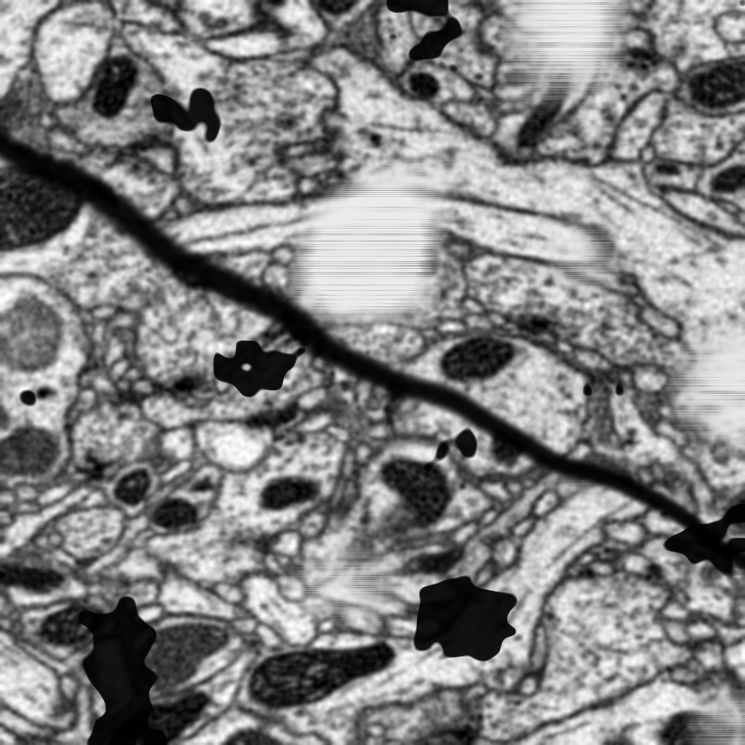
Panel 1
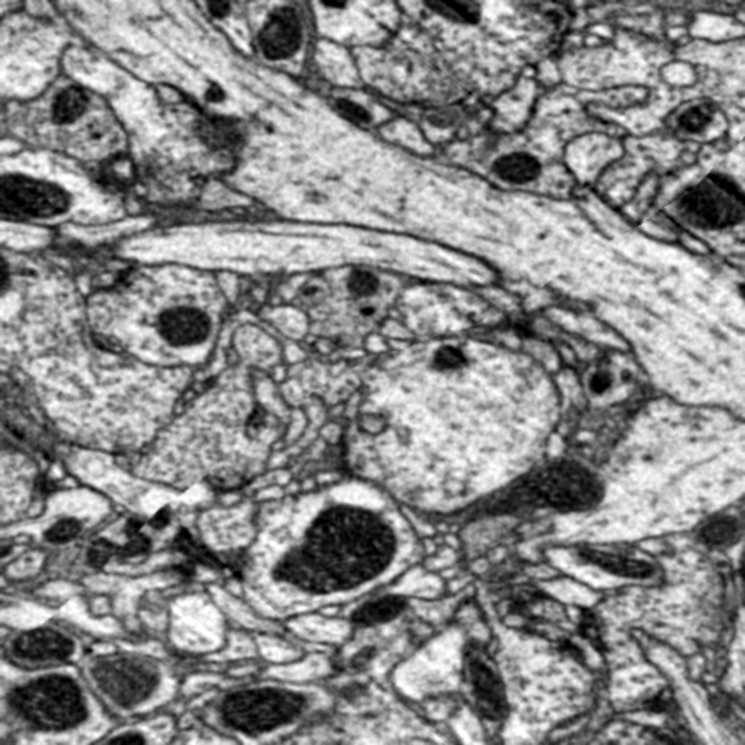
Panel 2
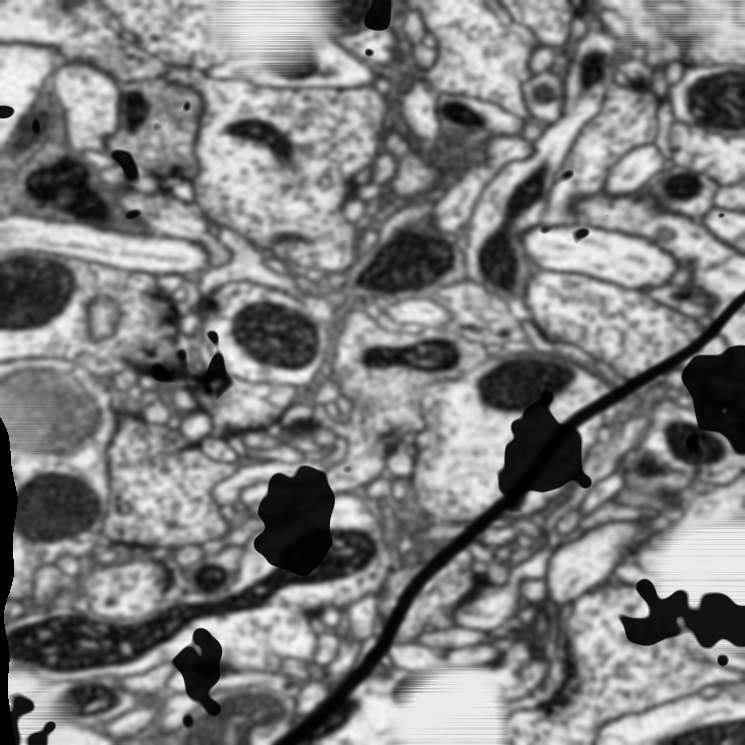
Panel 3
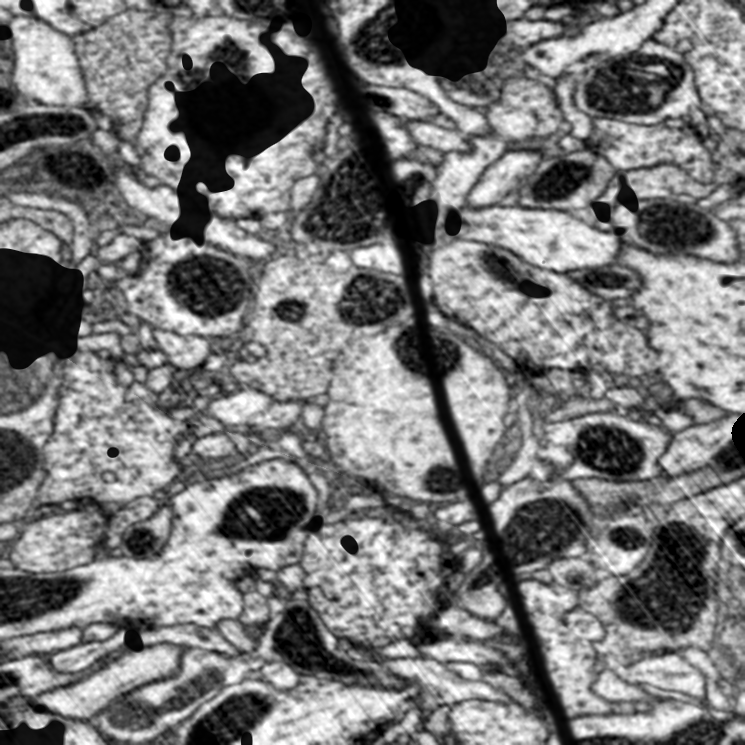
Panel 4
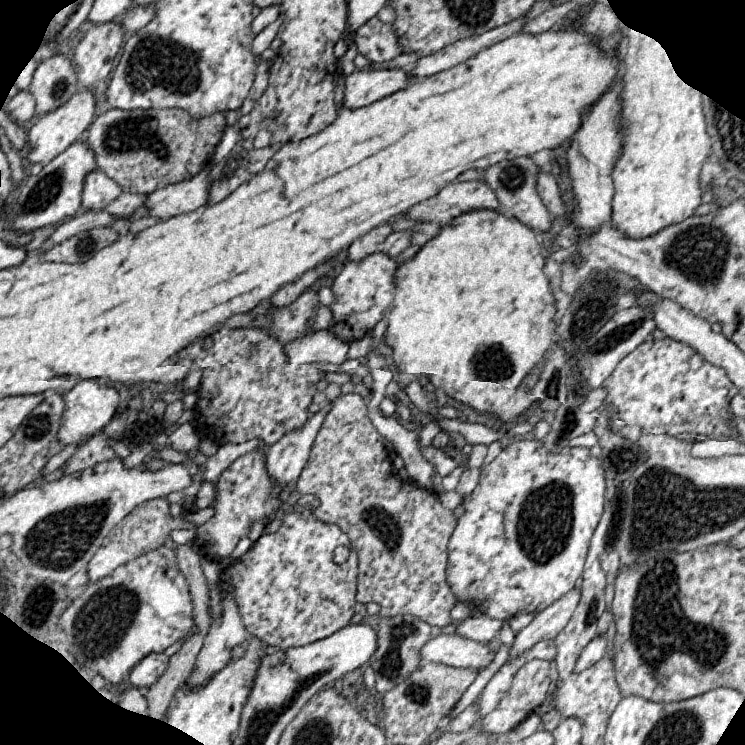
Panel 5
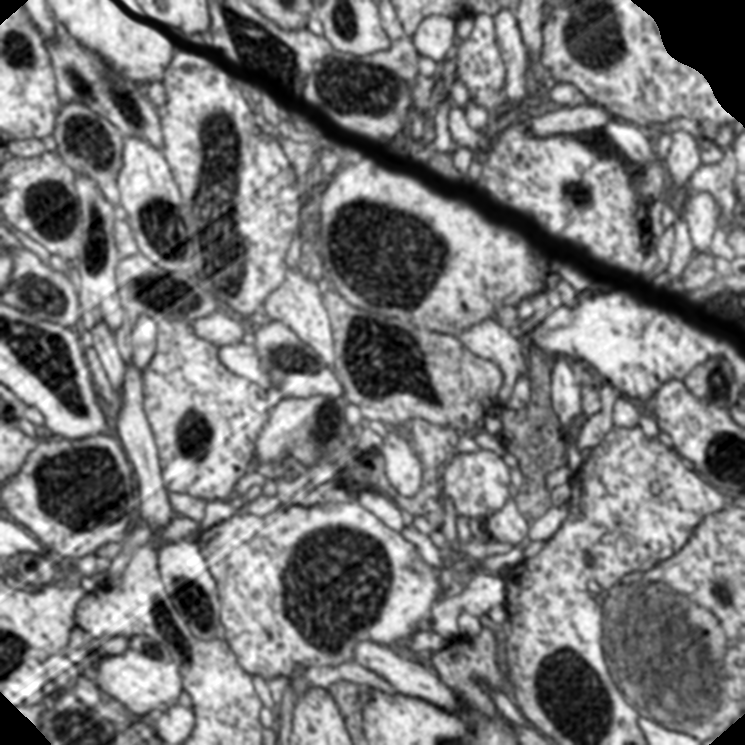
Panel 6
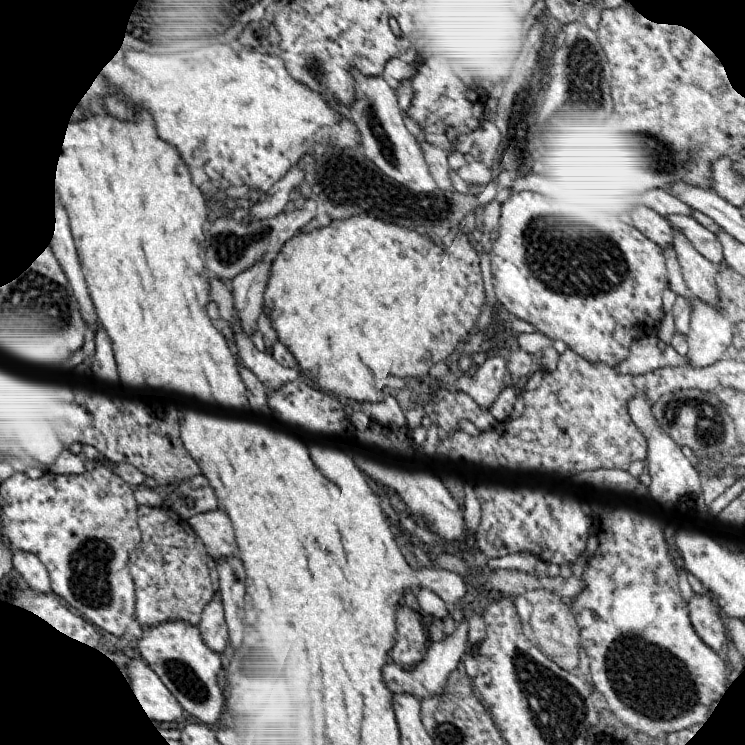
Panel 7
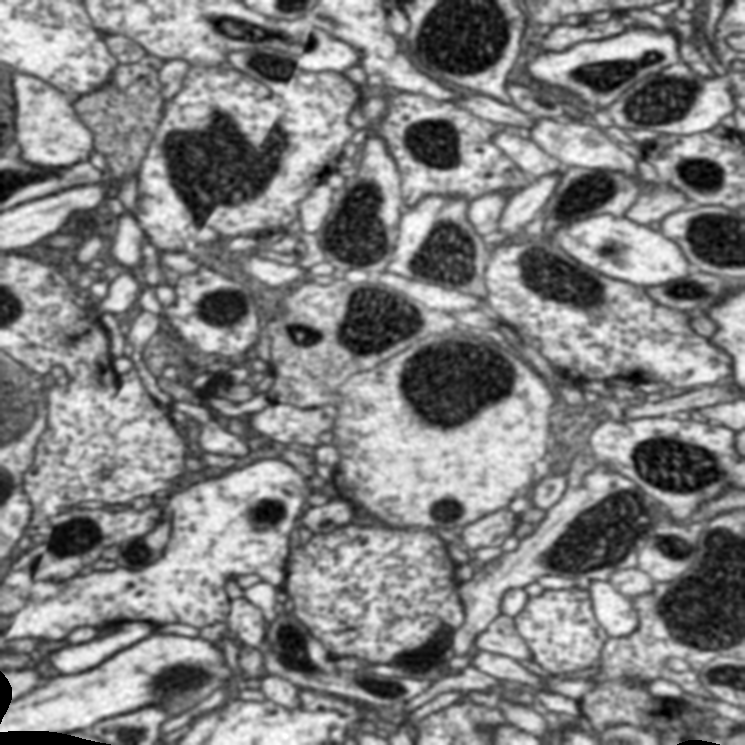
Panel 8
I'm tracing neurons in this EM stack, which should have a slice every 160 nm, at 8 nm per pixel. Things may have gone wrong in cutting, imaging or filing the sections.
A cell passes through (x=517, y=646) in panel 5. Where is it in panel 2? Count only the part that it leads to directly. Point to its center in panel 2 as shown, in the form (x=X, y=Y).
(x=313, y=627)

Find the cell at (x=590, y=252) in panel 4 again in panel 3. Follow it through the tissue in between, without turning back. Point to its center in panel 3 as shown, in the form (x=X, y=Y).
(x=632, y=262)

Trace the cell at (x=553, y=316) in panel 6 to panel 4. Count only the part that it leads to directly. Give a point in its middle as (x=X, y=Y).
(x=225, y=529)

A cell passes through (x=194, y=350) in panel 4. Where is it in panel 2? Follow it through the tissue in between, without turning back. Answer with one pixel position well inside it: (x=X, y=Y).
(x=15, y=308)

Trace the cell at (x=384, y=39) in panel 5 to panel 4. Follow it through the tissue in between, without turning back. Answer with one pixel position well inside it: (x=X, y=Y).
(x=630, y=147)

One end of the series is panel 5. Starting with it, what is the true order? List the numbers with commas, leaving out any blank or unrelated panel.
5, 7, 2, 1, 3, 4, 8, 6

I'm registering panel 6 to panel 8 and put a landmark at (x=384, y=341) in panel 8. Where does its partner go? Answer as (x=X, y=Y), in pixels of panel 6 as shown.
(x=388, y=346)

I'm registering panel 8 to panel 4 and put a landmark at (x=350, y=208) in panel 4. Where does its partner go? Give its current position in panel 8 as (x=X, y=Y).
(x=350, y=229)

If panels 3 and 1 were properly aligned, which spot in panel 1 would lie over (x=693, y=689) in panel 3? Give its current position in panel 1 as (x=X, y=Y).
(x=670, y=672)

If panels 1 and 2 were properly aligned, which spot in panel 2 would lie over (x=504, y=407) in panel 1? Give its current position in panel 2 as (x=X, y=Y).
(x=477, y=418)

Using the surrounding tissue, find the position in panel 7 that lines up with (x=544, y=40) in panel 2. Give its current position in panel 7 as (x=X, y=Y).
(x=45, y=487)

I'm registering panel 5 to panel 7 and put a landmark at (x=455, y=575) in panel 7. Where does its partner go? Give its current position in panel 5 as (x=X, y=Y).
(x=187, y=422)

